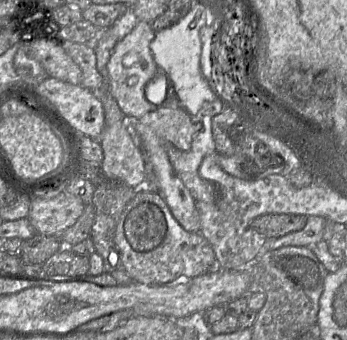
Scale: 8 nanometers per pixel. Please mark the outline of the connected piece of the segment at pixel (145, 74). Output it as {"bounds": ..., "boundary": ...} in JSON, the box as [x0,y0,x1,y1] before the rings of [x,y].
{"bounds":[107,21,183,121],"boundary":[[[138,21],[135,28],[116,43],[107,64],[109,92],[115,98],[121,111],[129,121],[136,121],[157,108],[146,97],[146,87],[153,80],[155,89],[156,85],[158,85],[159,91],[166,92],[166,100],[161,104],[163,107],[183,108],[173,86],[167,76],[160,72],[151,53],[150,43],[155,38],[155,35],[156,31],[151,23]]]}

